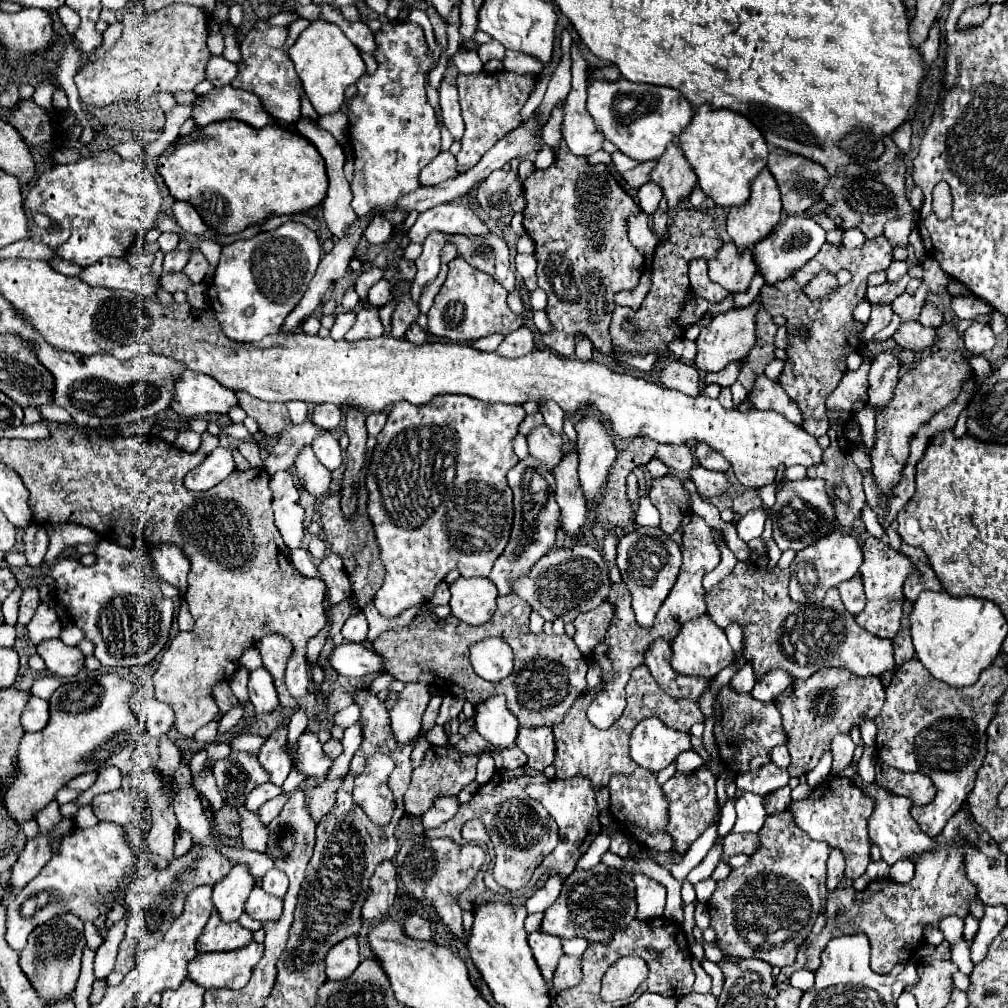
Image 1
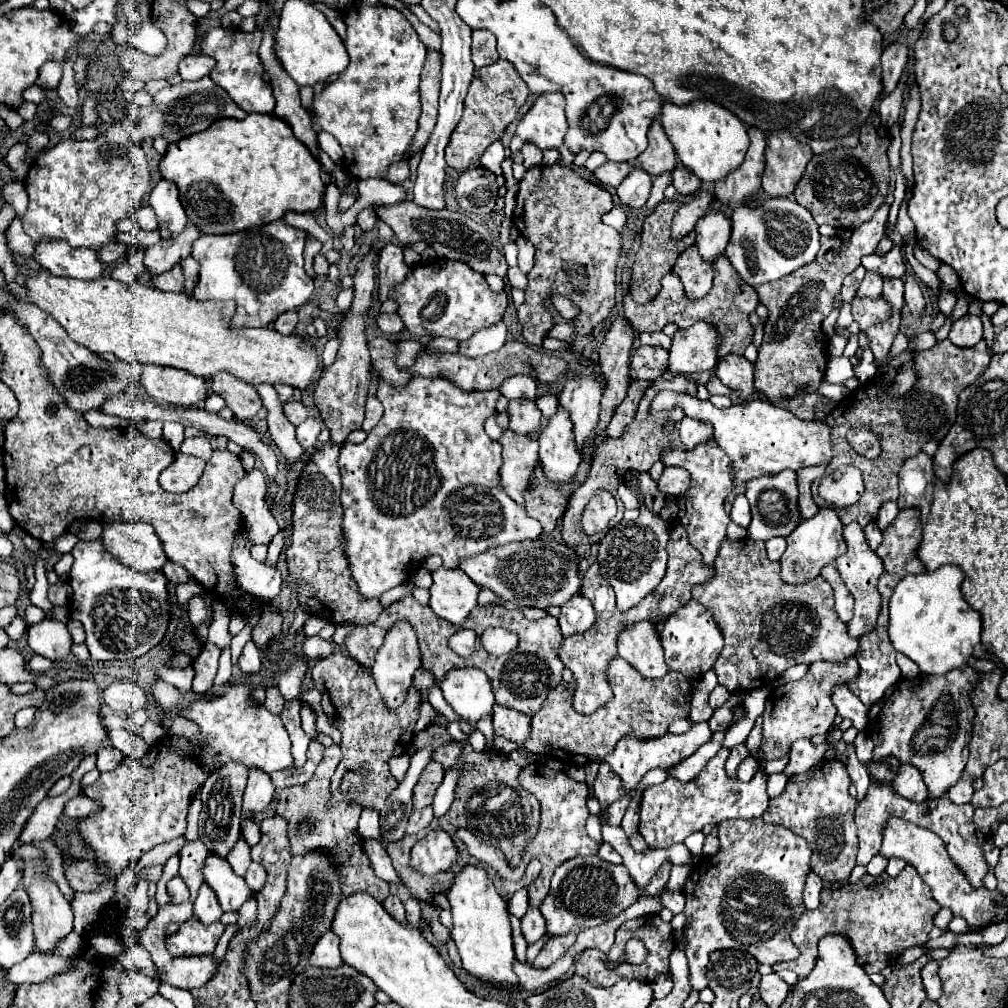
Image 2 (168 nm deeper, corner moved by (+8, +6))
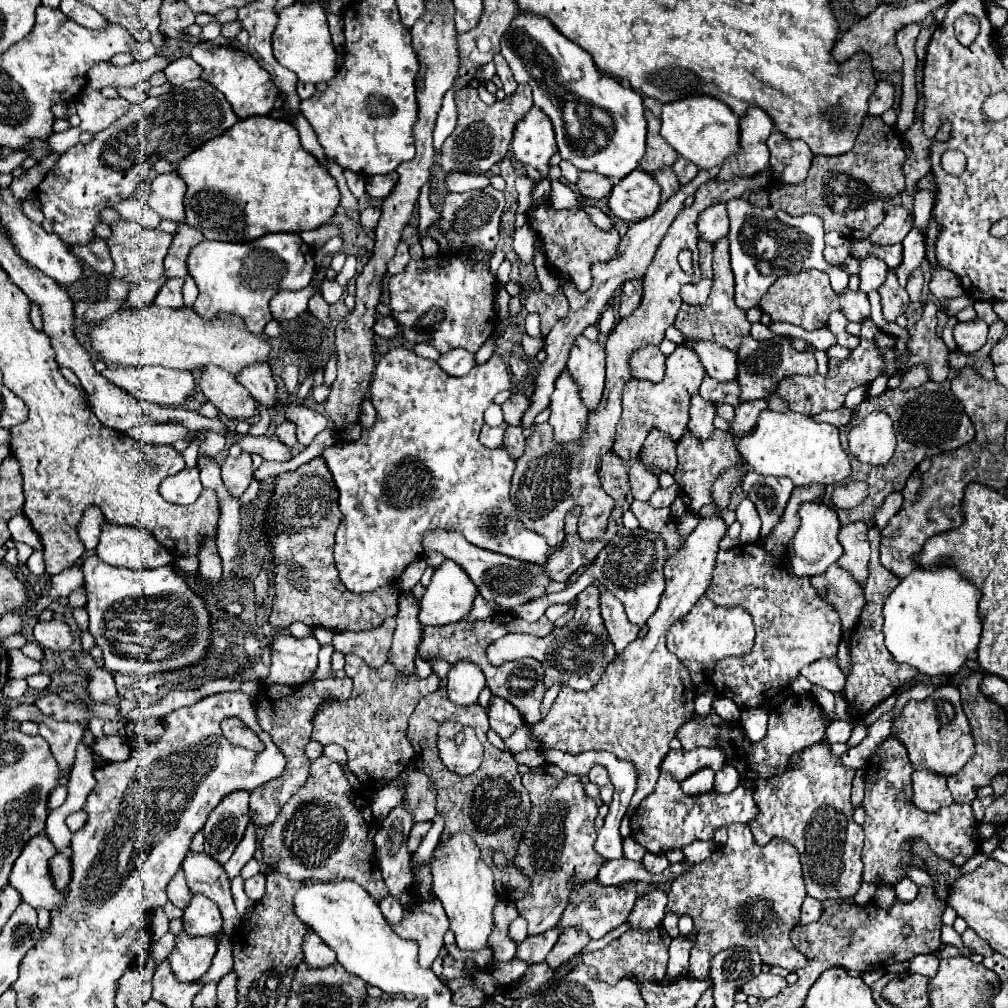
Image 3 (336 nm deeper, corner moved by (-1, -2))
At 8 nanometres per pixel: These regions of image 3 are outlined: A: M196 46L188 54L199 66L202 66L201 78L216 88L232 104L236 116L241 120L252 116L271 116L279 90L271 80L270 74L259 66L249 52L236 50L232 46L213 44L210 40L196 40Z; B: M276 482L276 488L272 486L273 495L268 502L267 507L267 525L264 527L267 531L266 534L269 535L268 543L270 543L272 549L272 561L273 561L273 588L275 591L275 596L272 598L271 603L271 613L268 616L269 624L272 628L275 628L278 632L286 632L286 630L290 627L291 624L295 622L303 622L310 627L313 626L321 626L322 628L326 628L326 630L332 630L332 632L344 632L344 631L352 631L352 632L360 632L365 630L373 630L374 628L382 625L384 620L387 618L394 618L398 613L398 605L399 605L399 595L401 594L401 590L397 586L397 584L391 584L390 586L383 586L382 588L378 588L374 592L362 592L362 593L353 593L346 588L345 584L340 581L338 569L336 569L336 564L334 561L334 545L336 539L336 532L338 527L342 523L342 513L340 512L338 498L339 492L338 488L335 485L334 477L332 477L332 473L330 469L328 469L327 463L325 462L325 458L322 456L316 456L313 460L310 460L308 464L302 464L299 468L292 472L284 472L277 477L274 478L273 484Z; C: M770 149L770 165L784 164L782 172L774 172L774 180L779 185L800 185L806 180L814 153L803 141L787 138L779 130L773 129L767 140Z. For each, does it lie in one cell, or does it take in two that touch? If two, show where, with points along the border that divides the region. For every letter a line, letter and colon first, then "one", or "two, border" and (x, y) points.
A: one
B: one
C: one

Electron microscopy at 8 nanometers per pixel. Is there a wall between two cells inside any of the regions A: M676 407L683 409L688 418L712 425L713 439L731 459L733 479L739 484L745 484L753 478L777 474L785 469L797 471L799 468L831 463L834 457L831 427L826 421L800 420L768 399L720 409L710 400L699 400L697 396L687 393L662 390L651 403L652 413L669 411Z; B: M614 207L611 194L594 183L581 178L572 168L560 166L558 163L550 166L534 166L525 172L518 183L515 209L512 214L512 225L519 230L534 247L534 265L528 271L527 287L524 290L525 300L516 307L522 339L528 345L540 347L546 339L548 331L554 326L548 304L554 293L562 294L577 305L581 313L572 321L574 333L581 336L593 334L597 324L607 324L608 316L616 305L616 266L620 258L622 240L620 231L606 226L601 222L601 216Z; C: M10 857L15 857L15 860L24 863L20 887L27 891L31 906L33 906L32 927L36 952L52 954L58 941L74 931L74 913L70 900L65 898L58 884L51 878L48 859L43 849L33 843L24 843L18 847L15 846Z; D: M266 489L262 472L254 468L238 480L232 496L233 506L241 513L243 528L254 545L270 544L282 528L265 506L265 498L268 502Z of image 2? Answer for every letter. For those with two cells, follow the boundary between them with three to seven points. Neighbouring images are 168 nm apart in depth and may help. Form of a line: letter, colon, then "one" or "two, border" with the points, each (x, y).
A: one
B: one
C: one
D: one

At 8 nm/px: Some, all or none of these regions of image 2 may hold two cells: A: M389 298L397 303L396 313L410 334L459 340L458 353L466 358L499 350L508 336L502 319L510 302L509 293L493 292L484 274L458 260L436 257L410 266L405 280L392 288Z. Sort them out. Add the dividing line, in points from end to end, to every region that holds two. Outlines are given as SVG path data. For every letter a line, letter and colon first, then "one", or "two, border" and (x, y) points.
A: two, border (501, 321), (488, 325), (473, 333), (467, 339), (459, 341)

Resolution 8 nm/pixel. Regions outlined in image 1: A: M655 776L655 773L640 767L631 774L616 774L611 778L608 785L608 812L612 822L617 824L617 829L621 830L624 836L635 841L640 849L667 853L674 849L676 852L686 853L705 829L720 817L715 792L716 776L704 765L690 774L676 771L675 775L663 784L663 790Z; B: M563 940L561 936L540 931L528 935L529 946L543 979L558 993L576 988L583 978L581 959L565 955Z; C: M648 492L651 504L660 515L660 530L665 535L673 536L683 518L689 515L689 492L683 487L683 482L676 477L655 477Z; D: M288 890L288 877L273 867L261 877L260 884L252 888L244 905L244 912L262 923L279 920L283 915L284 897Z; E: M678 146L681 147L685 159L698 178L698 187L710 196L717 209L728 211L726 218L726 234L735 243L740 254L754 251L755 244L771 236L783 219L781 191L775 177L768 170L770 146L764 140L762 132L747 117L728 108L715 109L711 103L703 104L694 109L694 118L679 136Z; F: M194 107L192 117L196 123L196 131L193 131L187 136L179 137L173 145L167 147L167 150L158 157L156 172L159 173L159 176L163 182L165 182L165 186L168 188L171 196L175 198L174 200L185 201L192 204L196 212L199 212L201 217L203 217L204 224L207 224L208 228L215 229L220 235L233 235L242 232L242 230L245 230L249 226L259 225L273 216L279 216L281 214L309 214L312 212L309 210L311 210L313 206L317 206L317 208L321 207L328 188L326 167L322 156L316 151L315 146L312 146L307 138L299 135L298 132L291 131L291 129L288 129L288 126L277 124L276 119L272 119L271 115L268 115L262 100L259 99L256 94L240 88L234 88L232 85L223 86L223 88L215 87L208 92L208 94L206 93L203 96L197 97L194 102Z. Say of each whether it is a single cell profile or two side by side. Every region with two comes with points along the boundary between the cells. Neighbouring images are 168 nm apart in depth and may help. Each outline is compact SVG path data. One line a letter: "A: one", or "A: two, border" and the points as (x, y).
A: two, border (663, 790), (669, 801), (667, 831), (672, 838), (674, 848)
B: two, border (564, 955), (557, 962), (551, 983)
C: one
D: two, border (260, 884), (264, 891), (283, 899)
E: two, border (767, 168), (765, 167), (751, 181), (750, 196), (746, 201), (727, 210)
F: two, border (276, 124), (267, 124), (257, 128), (238, 119), (231, 118), (220, 119), (197, 128)

